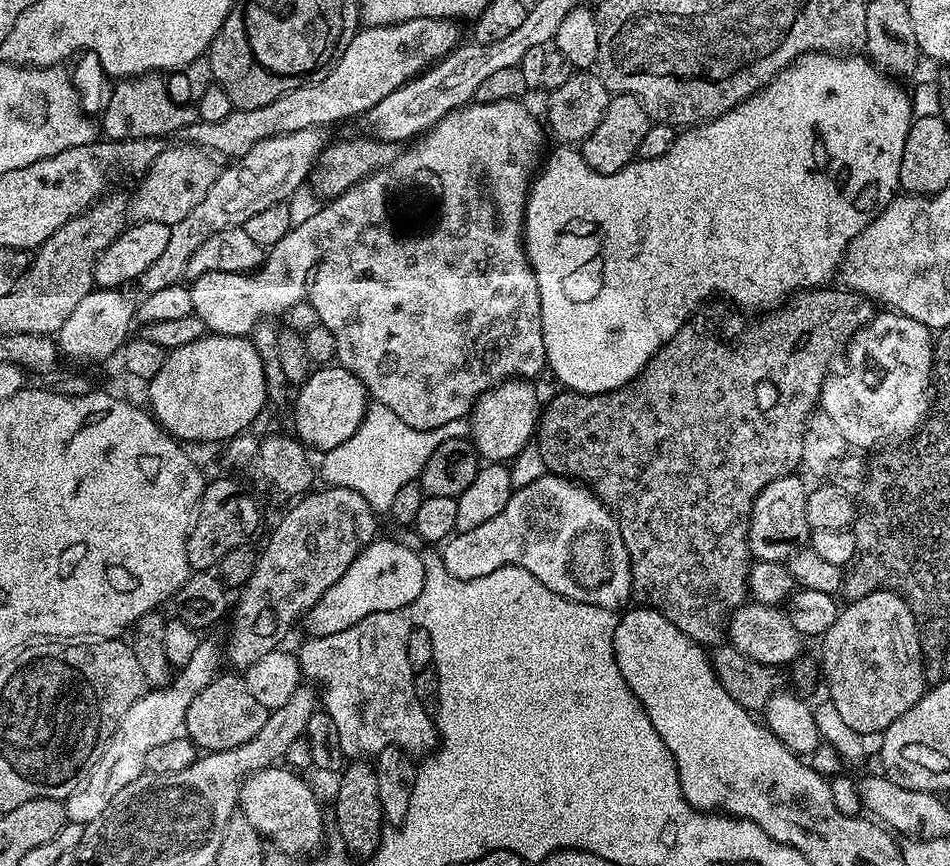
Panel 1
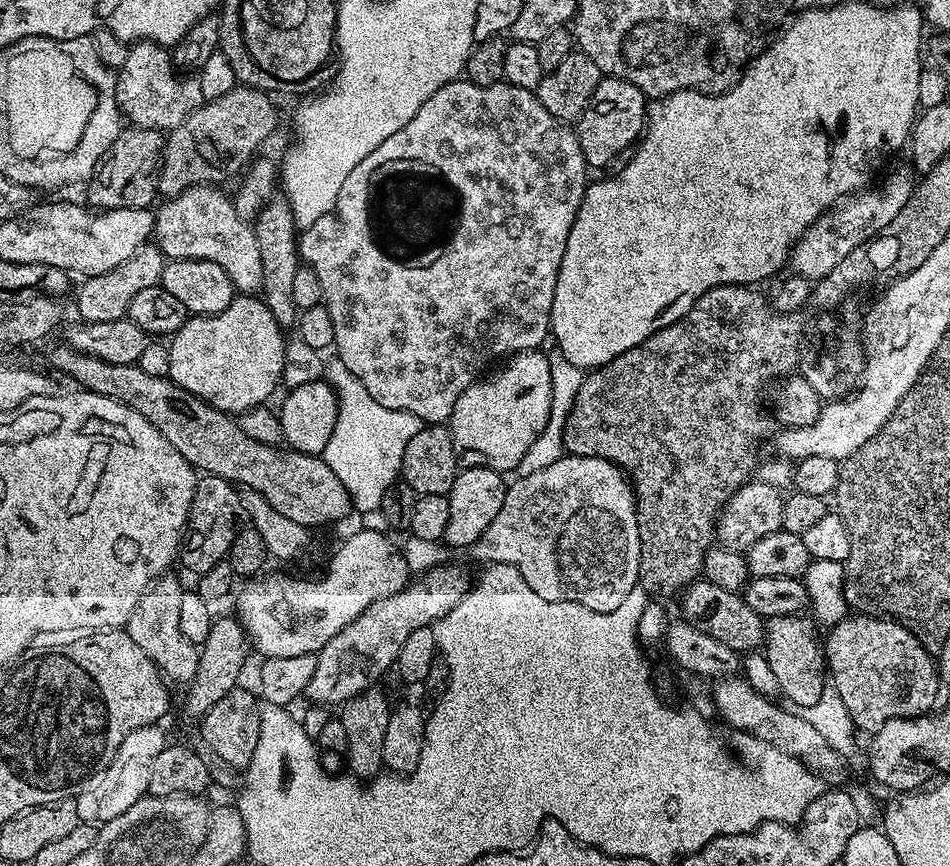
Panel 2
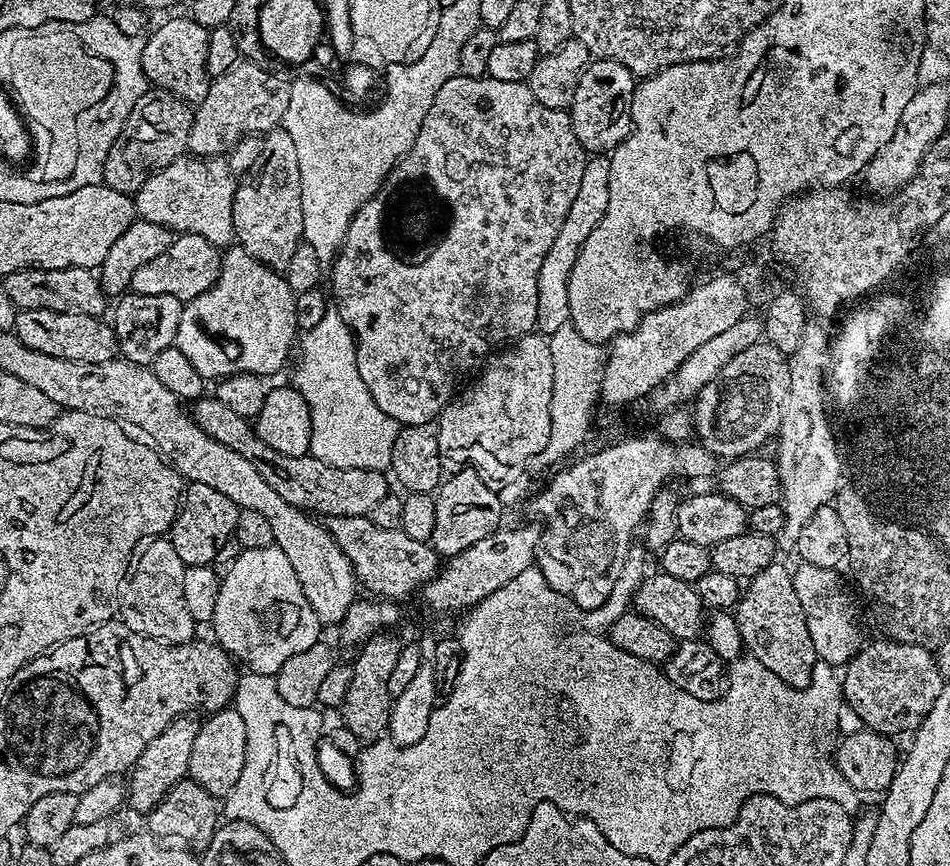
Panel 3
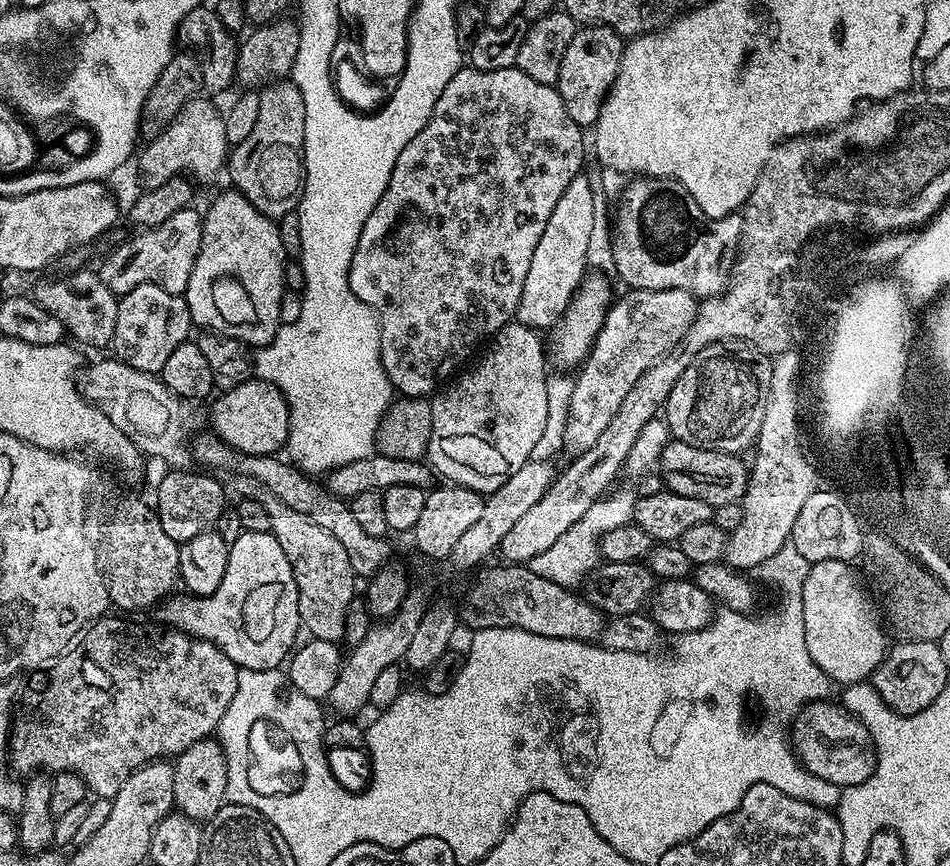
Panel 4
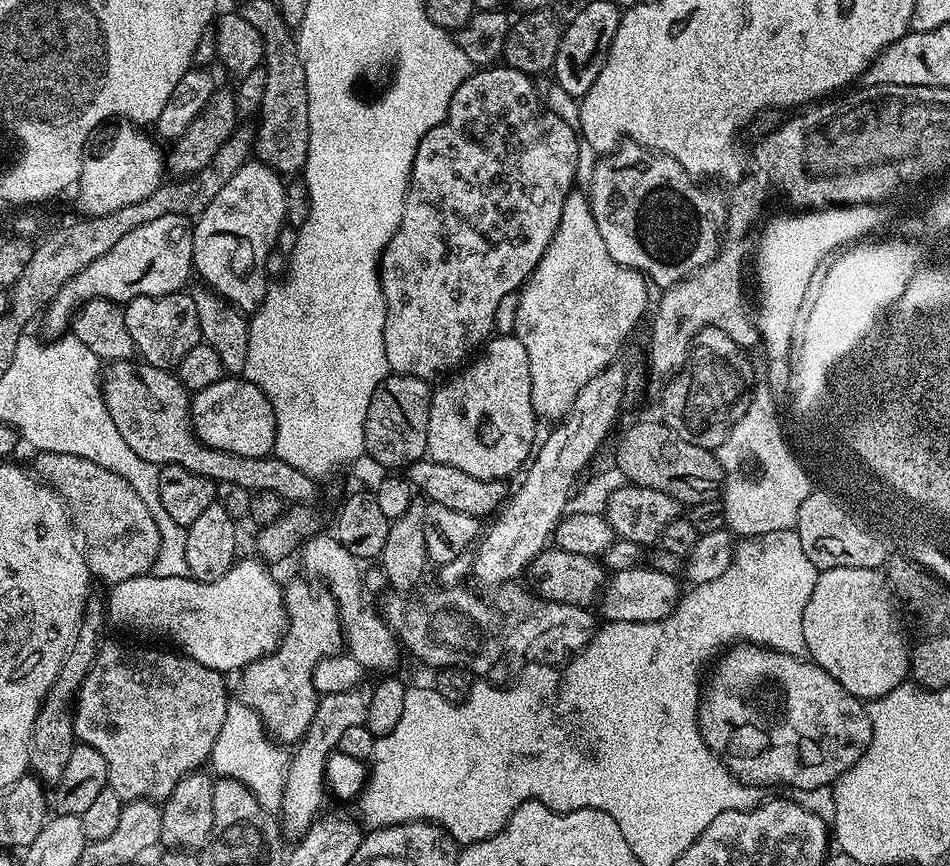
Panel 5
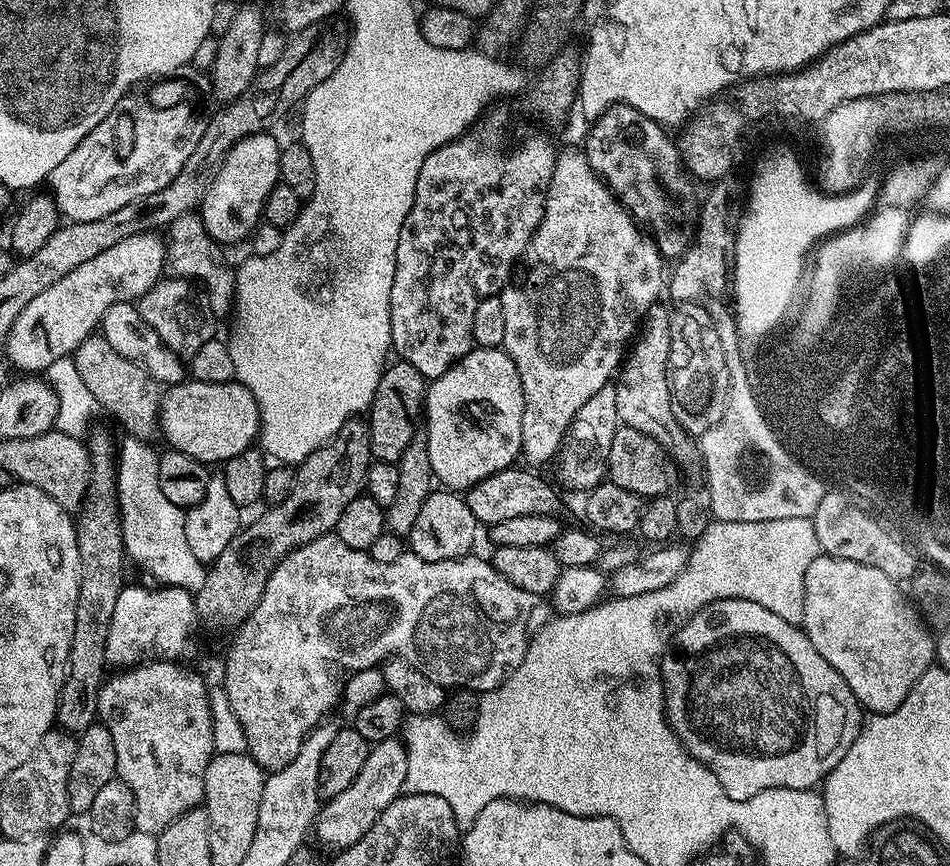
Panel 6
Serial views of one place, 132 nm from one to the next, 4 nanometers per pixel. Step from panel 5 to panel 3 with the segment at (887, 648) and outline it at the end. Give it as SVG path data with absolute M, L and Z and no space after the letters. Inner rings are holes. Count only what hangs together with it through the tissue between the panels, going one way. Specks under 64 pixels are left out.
M807 562L797 565L792 572L794 589L797 590L799 601L805 610L806 627L810 630L817 657L833 666L847 665L862 647L860 616L856 613L857 597L851 587L848 589L844 585L843 578L839 576L841 573L837 569L823 568Z

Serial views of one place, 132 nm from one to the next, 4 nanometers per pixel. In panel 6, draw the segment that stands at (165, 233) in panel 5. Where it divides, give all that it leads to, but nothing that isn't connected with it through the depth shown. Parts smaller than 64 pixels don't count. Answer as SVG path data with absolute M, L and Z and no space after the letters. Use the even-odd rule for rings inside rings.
M159 231L134 234L130 238L122 238L122 242L110 246L110 250L102 250L102 254L86 258L82 266L74 266L74 270L70 270L66 278L58 278L54 286L46 286L46 290L42 290L42 294L38 294L38 298L34 298L30 306L26 306L22 314L18 314L18 318L14 318L14 326L10 326L6 349L9 362L14 367L21 368L24 371L21 373L44 374L54 362L69 359L77 346L99 329L100 319L106 314L106 310L110 310L110 306L139 301L141 296L146 295L159 282L166 272L165 247L165 237Z

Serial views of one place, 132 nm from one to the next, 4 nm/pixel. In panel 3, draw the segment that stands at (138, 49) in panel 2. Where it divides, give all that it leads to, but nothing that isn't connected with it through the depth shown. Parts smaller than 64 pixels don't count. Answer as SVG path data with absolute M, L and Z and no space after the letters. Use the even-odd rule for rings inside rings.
M188 14L172 16L169 20L162 21L156 29L154 28L147 33L140 50L144 79L149 85L164 88L167 92L187 100L193 106L200 104L202 98L206 98L210 83L206 70L208 29Z

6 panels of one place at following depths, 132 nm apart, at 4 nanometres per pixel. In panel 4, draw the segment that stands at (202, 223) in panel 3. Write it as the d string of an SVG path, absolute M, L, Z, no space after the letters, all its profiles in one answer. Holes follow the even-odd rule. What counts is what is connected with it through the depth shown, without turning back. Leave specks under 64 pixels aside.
M203 98L188 100L167 128L153 135L156 137L149 142L148 149L139 153L140 180L144 183L143 187L148 190L157 188L183 176L196 181L212 180L219 172L221 175L230 155L224 118L225 113L219 112L210 101Z

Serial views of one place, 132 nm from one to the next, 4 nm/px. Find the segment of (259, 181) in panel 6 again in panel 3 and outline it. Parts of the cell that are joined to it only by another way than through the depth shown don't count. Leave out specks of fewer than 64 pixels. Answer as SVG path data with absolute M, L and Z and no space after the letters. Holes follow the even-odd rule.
M229 247L220 257L220 273L214 284L184 304L182 318L178 318L178 334L174 346L182 350L186 358L190 358L198 374L202 374L208 382L219 382L226 376L236 376L240 372L272 378L287 362L288 355L290 360L298 340L294 318L295 301L296 293L290 290L277 269L268 268L244 248Z

